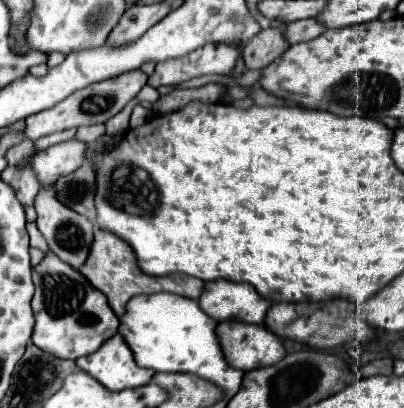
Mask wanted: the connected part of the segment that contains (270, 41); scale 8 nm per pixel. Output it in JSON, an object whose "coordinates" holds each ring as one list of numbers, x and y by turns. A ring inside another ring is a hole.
{"coordinates":[[267,28,261,30,255,40,249,40,243,50,243,58,249,70,261,70,277,56,281,56,287,48,289,44,283,38,283,28]]}

